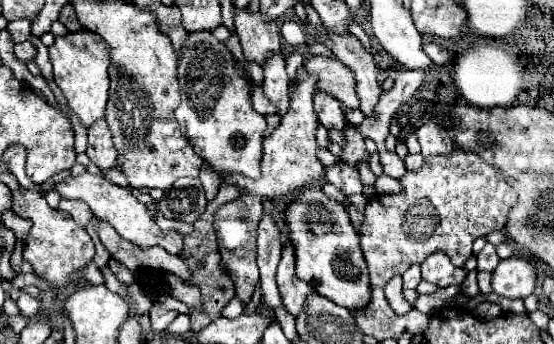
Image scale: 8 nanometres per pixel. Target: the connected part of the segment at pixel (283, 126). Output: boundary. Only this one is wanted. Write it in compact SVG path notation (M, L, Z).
M298 68L294 76L294 88L290 90L290 106L286 116L282 116L280 126L264 138L264 156L262 156L262 176L258 180L250 180L242 174L230 174L222 176L222 182L230 186L242 188L244 194L256 194L264 198L278 198L278 196L290 196L296 190L310 186L310 184L320 184L324 178L324 166L316 158L318 142L314 138L318 124L318 116L314 114L312 108L312 98L316 92L316 82L318 76L308 74L306 68Z

